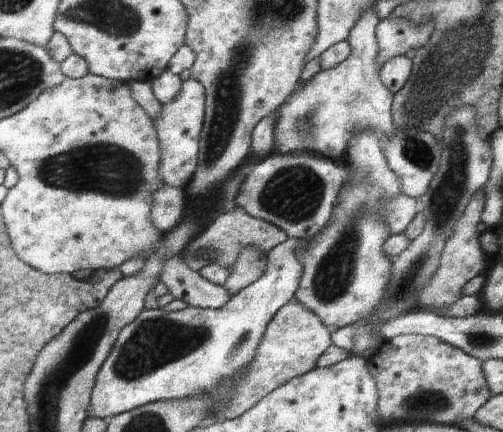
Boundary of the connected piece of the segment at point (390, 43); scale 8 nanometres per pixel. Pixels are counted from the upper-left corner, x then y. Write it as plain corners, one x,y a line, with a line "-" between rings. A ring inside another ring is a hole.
387,16
376,25
375,30
382,65
395,56
411,56
415,49
429,39
433,29
433,22
416,26
408,19

